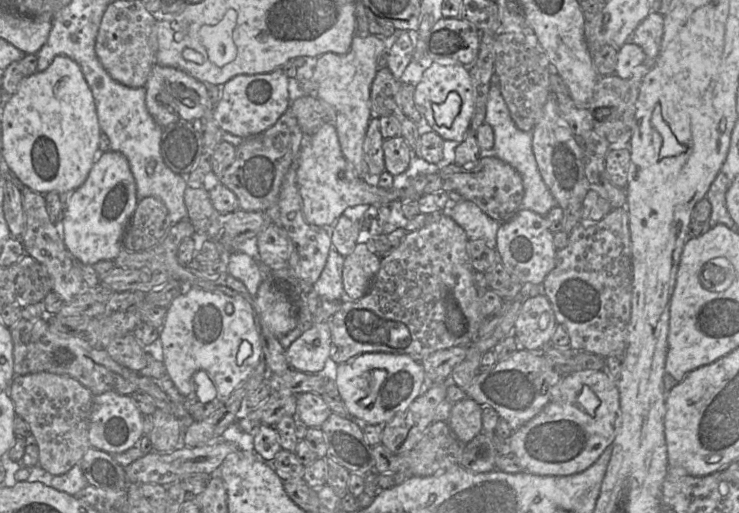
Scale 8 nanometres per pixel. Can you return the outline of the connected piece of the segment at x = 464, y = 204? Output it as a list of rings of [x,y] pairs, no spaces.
[[[457,194],[451,195],[451,203],[442,211],[450,216],[467,234],[469,239],[483,239],[496,249],[499,222],[486,215],[476,204],[462,200]]]

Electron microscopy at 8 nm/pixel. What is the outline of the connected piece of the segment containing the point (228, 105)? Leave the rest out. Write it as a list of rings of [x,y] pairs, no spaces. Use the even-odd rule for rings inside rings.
[[[278,68],[268,73],[234,76],[221,87],[217,105],[211,103],[202,113],[212,110],[222,131],[245,139],[273,126],[289,106],[288,77]]]

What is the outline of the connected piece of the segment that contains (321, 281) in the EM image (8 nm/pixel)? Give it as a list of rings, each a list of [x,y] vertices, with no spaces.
[[[332,245],[326,264],[319,278],[313,284],[313,288],[320,298],[328,301],[347,299],[342,281],[343,263],[344,257]]]

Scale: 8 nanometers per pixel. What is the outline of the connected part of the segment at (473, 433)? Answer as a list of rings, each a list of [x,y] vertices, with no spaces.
[[[467,396],[452,405],[447,424],[459,441],[470,442],[482,432],[482,406]]]

